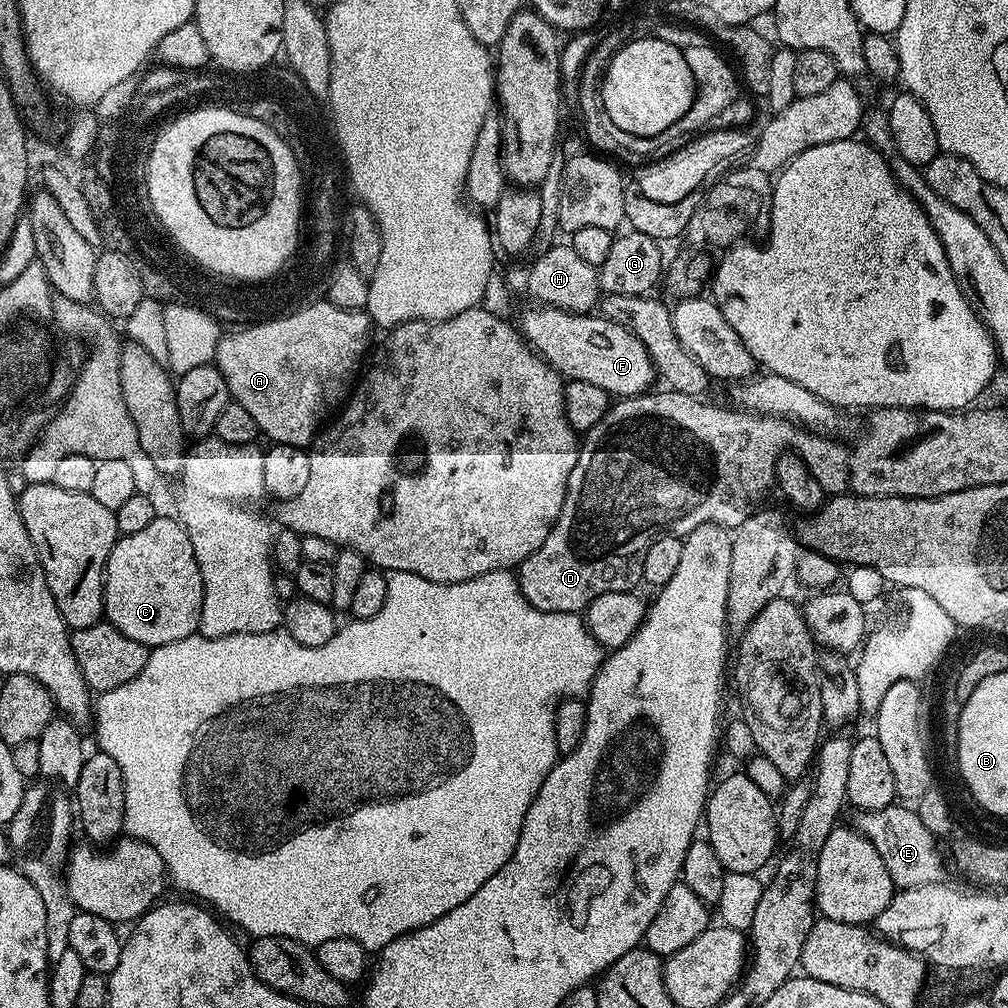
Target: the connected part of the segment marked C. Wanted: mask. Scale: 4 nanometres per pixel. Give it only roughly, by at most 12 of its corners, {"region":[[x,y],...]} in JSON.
{"region":[[179,520],[120,536],[104,616],[150,650],[197,635],[204,583]]}

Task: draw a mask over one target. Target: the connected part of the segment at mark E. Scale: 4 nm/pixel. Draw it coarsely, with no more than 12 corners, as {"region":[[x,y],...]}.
{"region":[[911,807],[860,812],[897,889],[945,879],[937,837]]}

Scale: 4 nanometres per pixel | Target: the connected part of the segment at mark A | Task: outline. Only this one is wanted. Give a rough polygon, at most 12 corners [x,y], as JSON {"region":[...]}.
{"region":[[327,302],[221,335],[229,397],[307,449],[373,347]]}

